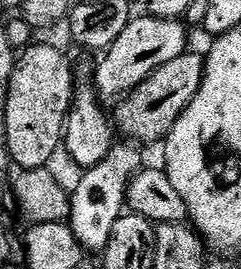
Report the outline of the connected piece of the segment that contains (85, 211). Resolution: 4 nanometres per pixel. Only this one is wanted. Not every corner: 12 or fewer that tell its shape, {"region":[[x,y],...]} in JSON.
{"region":[[113,147],[71,194],[70,226],[89,252],[107,249],[126,214],[141,148]]}

